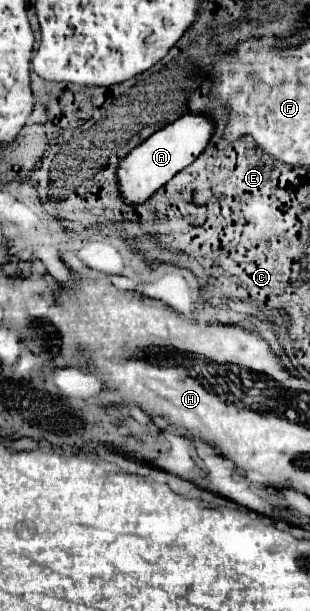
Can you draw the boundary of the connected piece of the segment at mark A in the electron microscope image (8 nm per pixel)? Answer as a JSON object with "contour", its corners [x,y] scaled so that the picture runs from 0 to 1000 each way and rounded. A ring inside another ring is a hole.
{"contour":[[[603,187],[571,193],[565,200],[526,206],[506,213],[481,229],[468,229],[455,239],[416,249],[416,255],[384,268],[377,295],[390,301],[390,318],[416,334],[448,334],[494,318],[494,311],[513,311],[545,291],[558,291],[577,278],[603,275],[668,239],[674,226],[687,219],[687,206],[668,196],[668,190],[648,187]]]}

